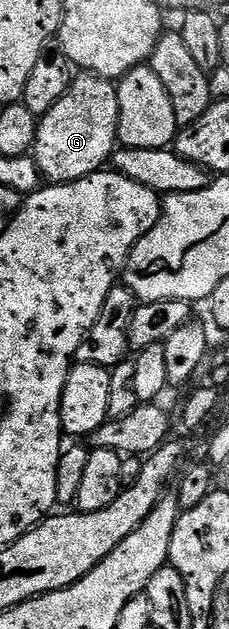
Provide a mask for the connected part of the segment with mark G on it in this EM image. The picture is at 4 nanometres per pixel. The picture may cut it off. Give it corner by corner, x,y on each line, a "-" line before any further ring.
79,73
72,78
71,87
49,109
49,113
41,116
37,137
33,148
33,158
40,176
48,184
72,183
78,179
89,177
95,171
102,171
112,162
119,143
119,89
110,79
102,79
99,75

